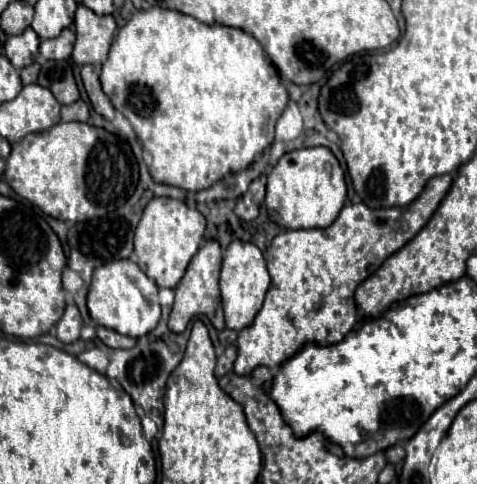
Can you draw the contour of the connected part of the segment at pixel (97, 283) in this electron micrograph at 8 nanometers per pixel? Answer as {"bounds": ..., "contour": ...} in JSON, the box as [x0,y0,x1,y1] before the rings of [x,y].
{"bounds":[88,258,160,338],"contour":[[[128,258],[112,260],[94,270],[88,294],[88,310],[96,324],[112,328],[130,338],[140,338],[154,330],[160,320],[158,286],[138,268],[136,262]]]}

